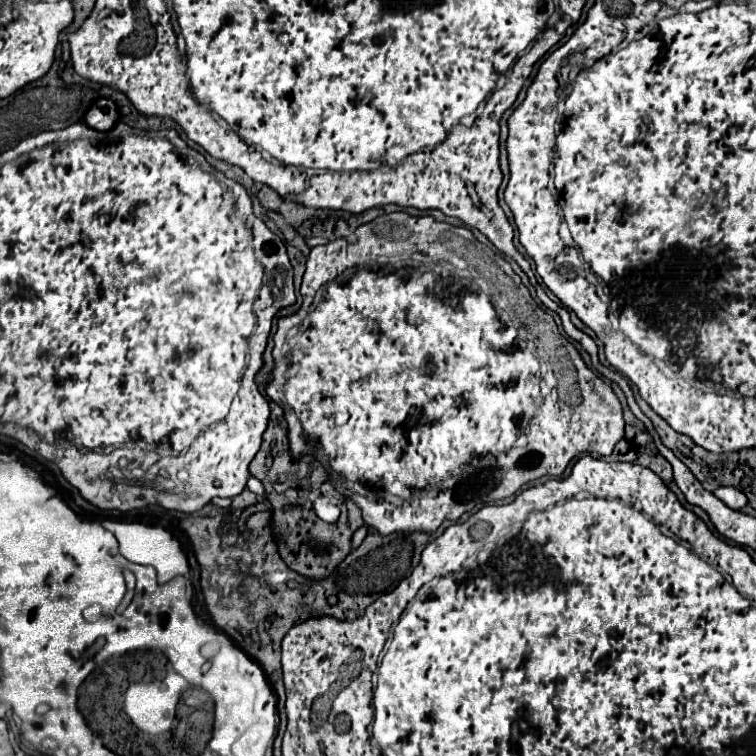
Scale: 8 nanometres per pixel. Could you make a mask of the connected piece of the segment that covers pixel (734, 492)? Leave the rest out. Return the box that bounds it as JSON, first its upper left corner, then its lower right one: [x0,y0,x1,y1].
[713,487,747,509]

